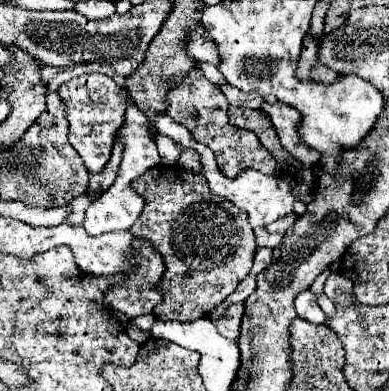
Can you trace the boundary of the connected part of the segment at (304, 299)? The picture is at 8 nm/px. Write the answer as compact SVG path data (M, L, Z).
M305 290L301 294L297 294L295 298L295 310L303 320L315 322L315 324L323 324L325 322L325 314L317 304L317 298L311 290Z

